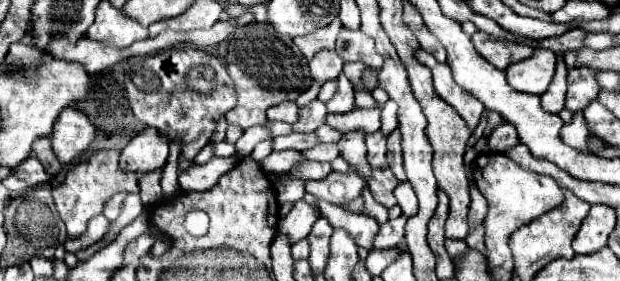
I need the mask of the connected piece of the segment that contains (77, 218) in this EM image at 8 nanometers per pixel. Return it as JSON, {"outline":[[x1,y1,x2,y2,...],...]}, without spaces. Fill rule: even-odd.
{"outline":[[99,150,91,156,89,162,71,166,63,184,53,190,57,212,67,226,67,236,79,238,87,230,89,220,103,212,105,202,117,192,129,192,129,188,137,188,137,176,131,172,119,170,119,152,117,150]]}

